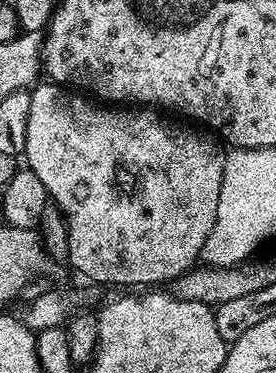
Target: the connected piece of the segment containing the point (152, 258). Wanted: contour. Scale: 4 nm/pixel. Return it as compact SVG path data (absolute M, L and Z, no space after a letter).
M41 82L29 92L30 109L27 112L26 146L23 160L34 176L43 182L48 199L60 208L69 231L68 263L73 263L77 272L82 272L89 280L97 284L145 284L141 286L161 286L170 283L196 267L199 257L205 251L207 234L215 226L215 214L219 210L219 190L223 190L223 170L225 156L205 136L197 132L188 132L177 124L172 124L160 111L145 106L106 106L94 102L68 87L52 82Z

